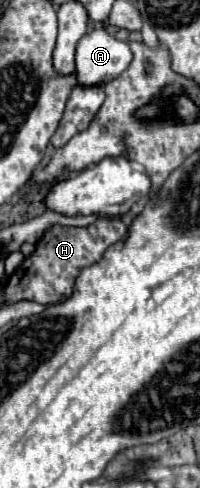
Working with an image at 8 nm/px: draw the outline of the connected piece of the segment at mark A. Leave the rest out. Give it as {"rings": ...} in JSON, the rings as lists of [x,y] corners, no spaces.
{"rings":[[[105,27],[91,29],[77,47],[79,85],[99,85],[123,73],[133,59],[127,41],[119,41]]]}

